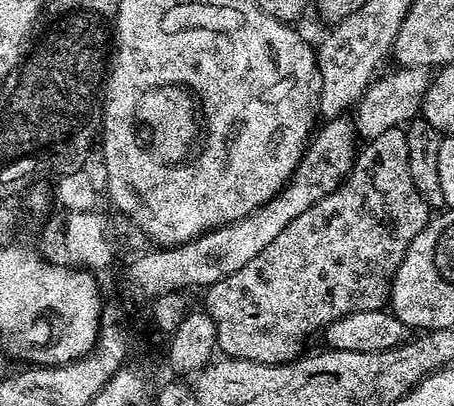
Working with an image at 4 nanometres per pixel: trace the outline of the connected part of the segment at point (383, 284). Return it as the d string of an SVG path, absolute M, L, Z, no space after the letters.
M398 127L391 131L383 131L383 135L375 135L364 142L365 146L360 146L359 152L353 159L353 170L345 176L345 182L338 189L331 191L327 199L319 199L315 207L310 207L308 211L303 211L303 215L291 219L263 251L249 263L239 267L235 275L227 275L227 279L219 279L219 283L208 286L204 290L205 305L204 312L215 323L215 335L217 336L217 348L226 358L235 361L258 361L264 365L283 365L287 361L295 361L302 356L301 344L308 339L312 333L320 334L331 323L335 323L340 317L351 315L355 311L367 311L368 309L385 309L389 299L389 288L393 286L393 274L399 271L399 263L403 263L403 255L407 255L407 247L423 231L423 227L431 219L431 206L415 191L415 183L411 183L411 171L407 167L407 135L405 129Z

